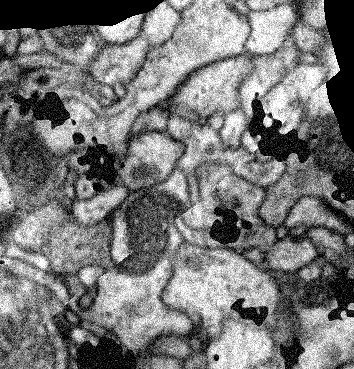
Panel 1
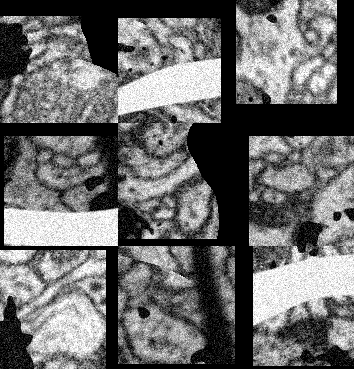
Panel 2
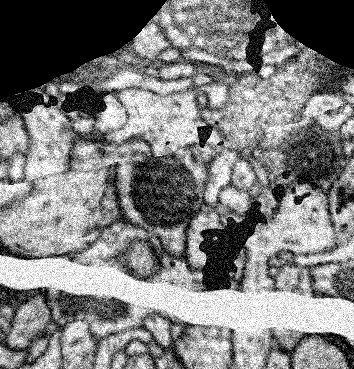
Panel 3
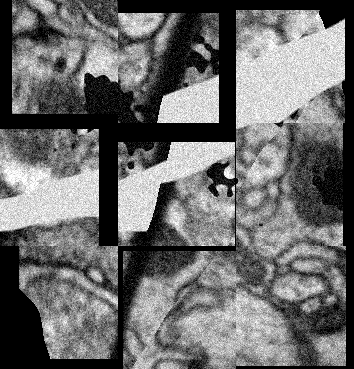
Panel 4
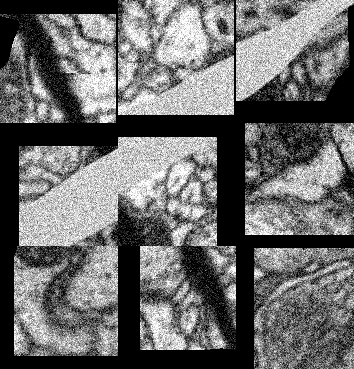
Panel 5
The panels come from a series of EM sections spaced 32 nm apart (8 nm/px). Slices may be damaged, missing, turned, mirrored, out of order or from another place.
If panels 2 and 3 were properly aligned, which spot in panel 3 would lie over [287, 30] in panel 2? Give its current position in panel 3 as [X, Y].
[188, 120]

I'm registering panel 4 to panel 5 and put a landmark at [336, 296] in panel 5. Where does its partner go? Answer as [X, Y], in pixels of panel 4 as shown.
[65, 321]

